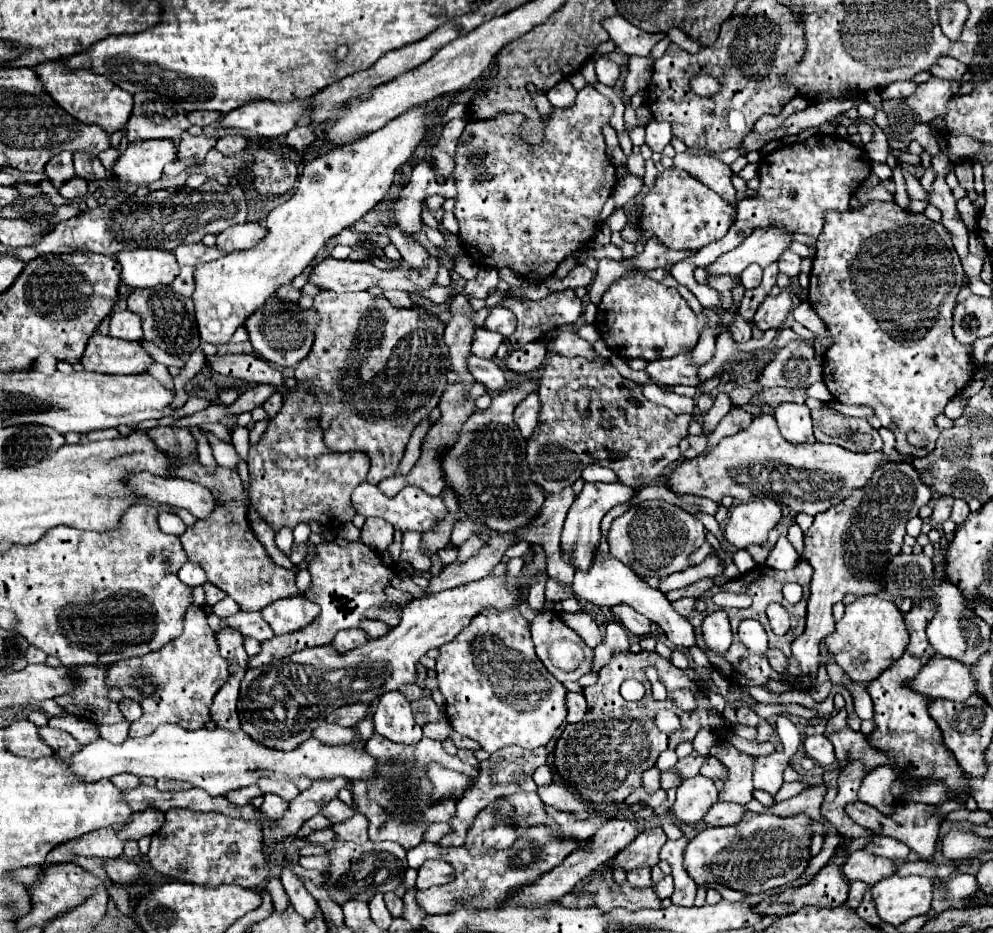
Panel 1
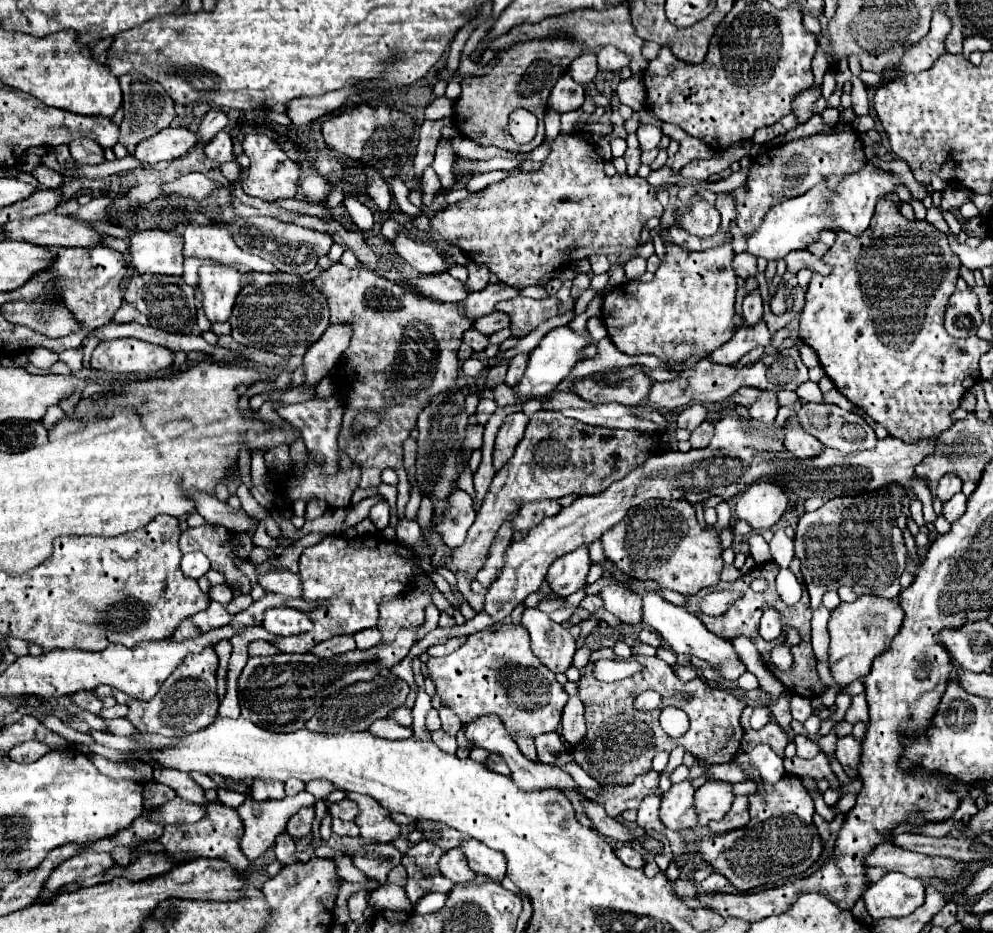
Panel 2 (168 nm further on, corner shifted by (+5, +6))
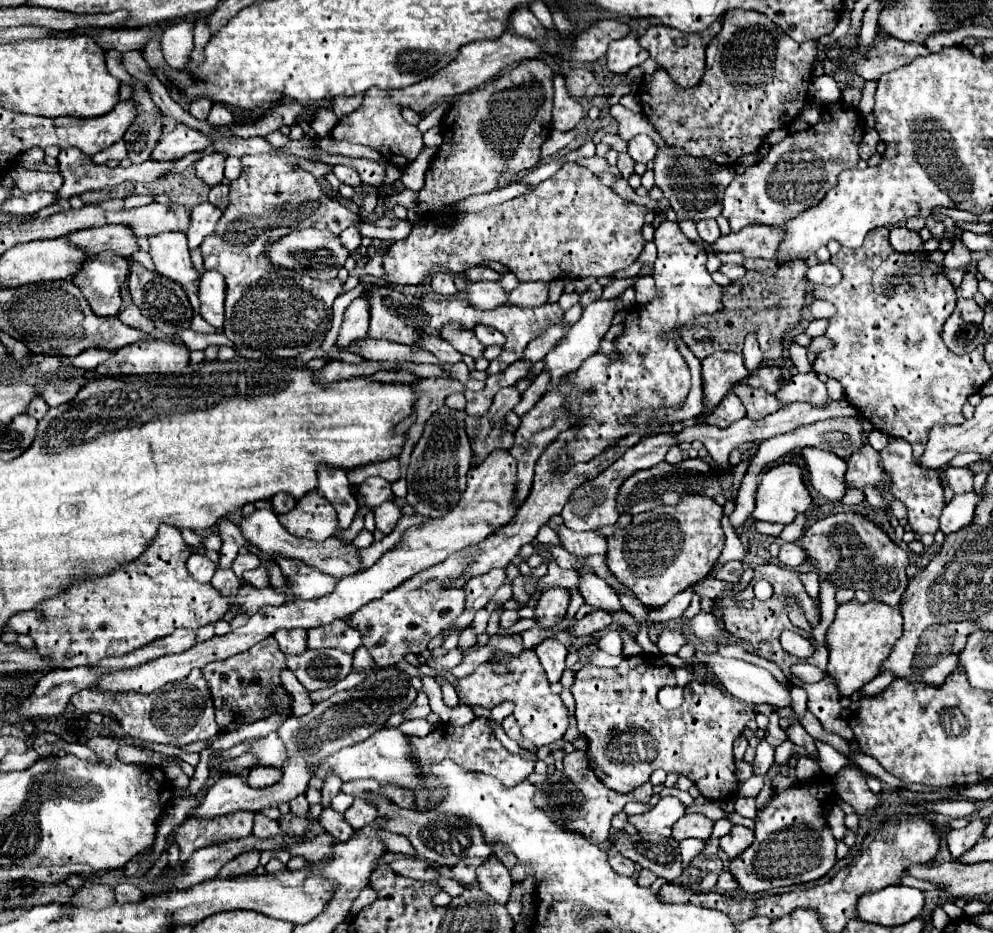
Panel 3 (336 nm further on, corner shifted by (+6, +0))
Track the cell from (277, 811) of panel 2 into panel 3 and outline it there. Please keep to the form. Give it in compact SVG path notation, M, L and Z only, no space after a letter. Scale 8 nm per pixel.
M245 852L245 854L233 858L229 864L225 864L217 876L219 878L235 878L235 876L251 874L259 866L259 856L261 856L259 852Z

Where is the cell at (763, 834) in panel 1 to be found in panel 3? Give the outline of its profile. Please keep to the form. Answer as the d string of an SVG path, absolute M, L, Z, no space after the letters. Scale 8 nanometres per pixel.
M821 776L821 786L793 786L785 792L775 792L769 806L757 812L755 818L755 842L737 860L729 862L729 870L745 892L767 892L781 886L805 884L823 878L837 862L835 846L823 808L833 794L831 778Z

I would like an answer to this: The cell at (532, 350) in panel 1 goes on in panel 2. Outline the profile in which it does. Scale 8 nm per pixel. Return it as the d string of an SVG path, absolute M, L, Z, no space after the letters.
M516 354L512 358L508 358L508 374L506 374L506 380L504 384L508 386L516 386L526 370L526 364L528 364L528 354Z

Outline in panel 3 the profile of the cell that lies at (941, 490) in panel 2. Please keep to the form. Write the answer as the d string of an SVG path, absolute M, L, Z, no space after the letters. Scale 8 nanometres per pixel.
M967 466L965 468L947 468L945 470L945 480L955 490L955 494L973 490L973 476L975 474Z

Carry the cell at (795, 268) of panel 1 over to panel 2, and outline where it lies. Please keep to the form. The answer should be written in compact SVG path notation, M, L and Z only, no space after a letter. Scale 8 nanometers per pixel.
M792 250L790 254L784 256L784 262L786 262L786 270L792 272L792 274L796 274L802 268L810 268L810 270L820 272L820 274L828 274L830 272L830 268L826 264L822 264L820 258L816 258L808 250Z

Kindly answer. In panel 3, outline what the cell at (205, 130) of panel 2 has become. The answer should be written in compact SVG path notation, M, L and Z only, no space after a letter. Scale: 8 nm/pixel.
M215 104L211 108L211 114L209 114L209 120L207 120L211 126L229 126L233 124L233 114L227 106L223 104Z

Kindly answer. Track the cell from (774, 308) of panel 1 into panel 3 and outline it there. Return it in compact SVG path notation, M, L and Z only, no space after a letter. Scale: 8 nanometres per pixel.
M715 352L701 362L703 388L705 388L705 410L701 416L709 416L713 408L729 394L737 380L743 380L749 372L741 364L741 354L735 352Z

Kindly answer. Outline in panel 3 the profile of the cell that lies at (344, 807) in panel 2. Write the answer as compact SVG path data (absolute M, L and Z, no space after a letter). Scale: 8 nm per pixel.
M355 798L355 802L351 804L351 808L345 812L345 820L355 830L361 830L363 826L371 824L377 816L379 816L377 806L371 800L365 800L365 798Z

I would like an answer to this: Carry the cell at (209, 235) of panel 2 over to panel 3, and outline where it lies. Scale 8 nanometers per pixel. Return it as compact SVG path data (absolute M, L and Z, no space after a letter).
M203 202L193 206L191 210L191 226L187 230L187 238L189 238L189 248L195 250L201 246L201 242L205 240L205 236L211 236L219 218L221 218L221 210L217 206L213 206L211 202Z

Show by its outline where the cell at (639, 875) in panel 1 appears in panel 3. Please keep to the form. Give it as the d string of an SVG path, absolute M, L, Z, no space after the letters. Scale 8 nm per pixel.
M611 854L609 864L621 876L633 876L633 872L635 872L635 864L629 858L625 858L623 854Z

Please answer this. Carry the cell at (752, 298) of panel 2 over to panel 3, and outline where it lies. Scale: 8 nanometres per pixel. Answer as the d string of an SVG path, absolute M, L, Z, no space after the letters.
M747 336L745 338L745 346L743 346L743 364L749 372L757 370L763 364L763 352L759 350L757 338L755 336Z

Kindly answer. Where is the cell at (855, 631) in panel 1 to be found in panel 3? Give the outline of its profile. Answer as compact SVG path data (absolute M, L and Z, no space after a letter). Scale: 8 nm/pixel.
M851 600L837 608L835 620L827 630L829 646L829 668L827 672L837 680L843 696L851 696L855 690L871 682L879 672L883 662L889 658L893 644L901 636L901 612L899 608L887 606L877 600L865 604Z

